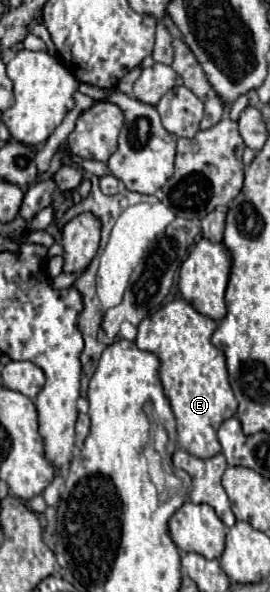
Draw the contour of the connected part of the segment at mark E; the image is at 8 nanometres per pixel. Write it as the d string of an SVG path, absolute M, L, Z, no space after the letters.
M179 298L167 302L157 312L143 318L135 340L139 350L153 352L161 360L159 374L165 396L169 398L177 420L179 448L203 460L221 452L217 430L227 418L237 414L237 400L229 384L225 354L221 348L211 344L211 334L215 328L217 322L213 318L199 314L189 302Z

